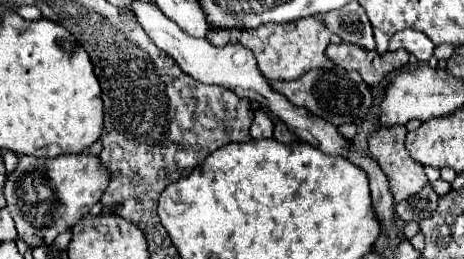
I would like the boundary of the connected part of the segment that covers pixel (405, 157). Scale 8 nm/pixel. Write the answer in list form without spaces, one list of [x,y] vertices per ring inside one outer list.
[[[399,125],[393,129],[379,129],[369,137],[369,153],[379,163],[383,173],[387,175],[395,203],[413,197],[415,193],[419,193],[427,185],[427,177],[425,177],[423,167],[417,161],[413,161],[409,157],[409,151],[405,149],[405,133],[407,133],[407,129],[403,125]]]

